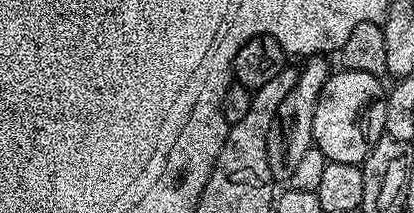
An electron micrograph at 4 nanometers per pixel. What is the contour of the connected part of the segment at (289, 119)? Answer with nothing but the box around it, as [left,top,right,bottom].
[268,56,332,183]

